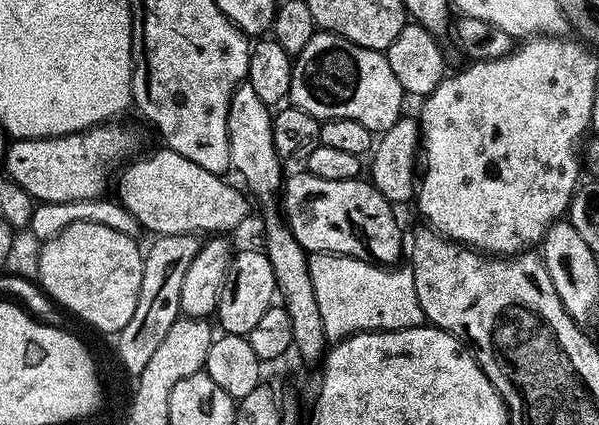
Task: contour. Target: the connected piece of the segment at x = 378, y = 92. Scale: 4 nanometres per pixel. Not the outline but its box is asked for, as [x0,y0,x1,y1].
[289,31,405,135]

